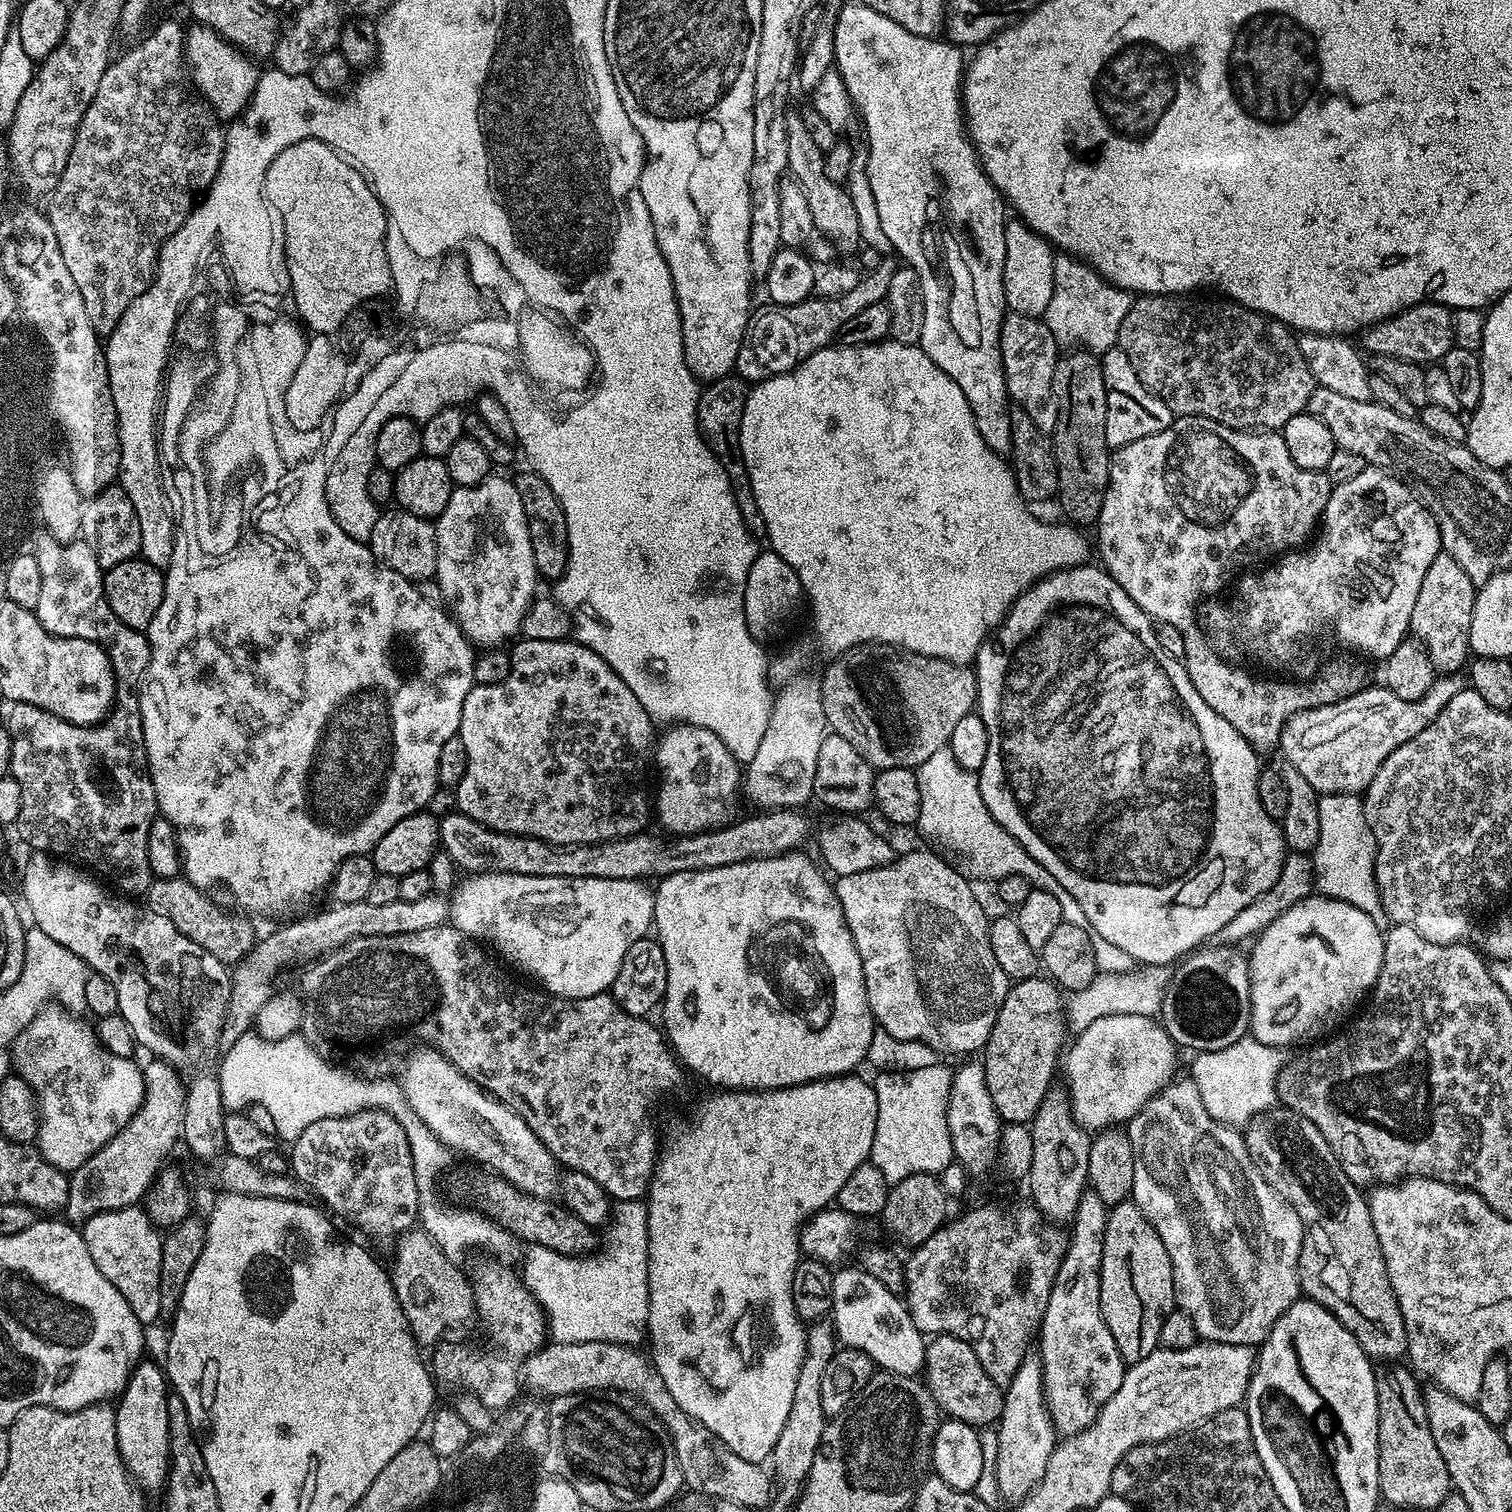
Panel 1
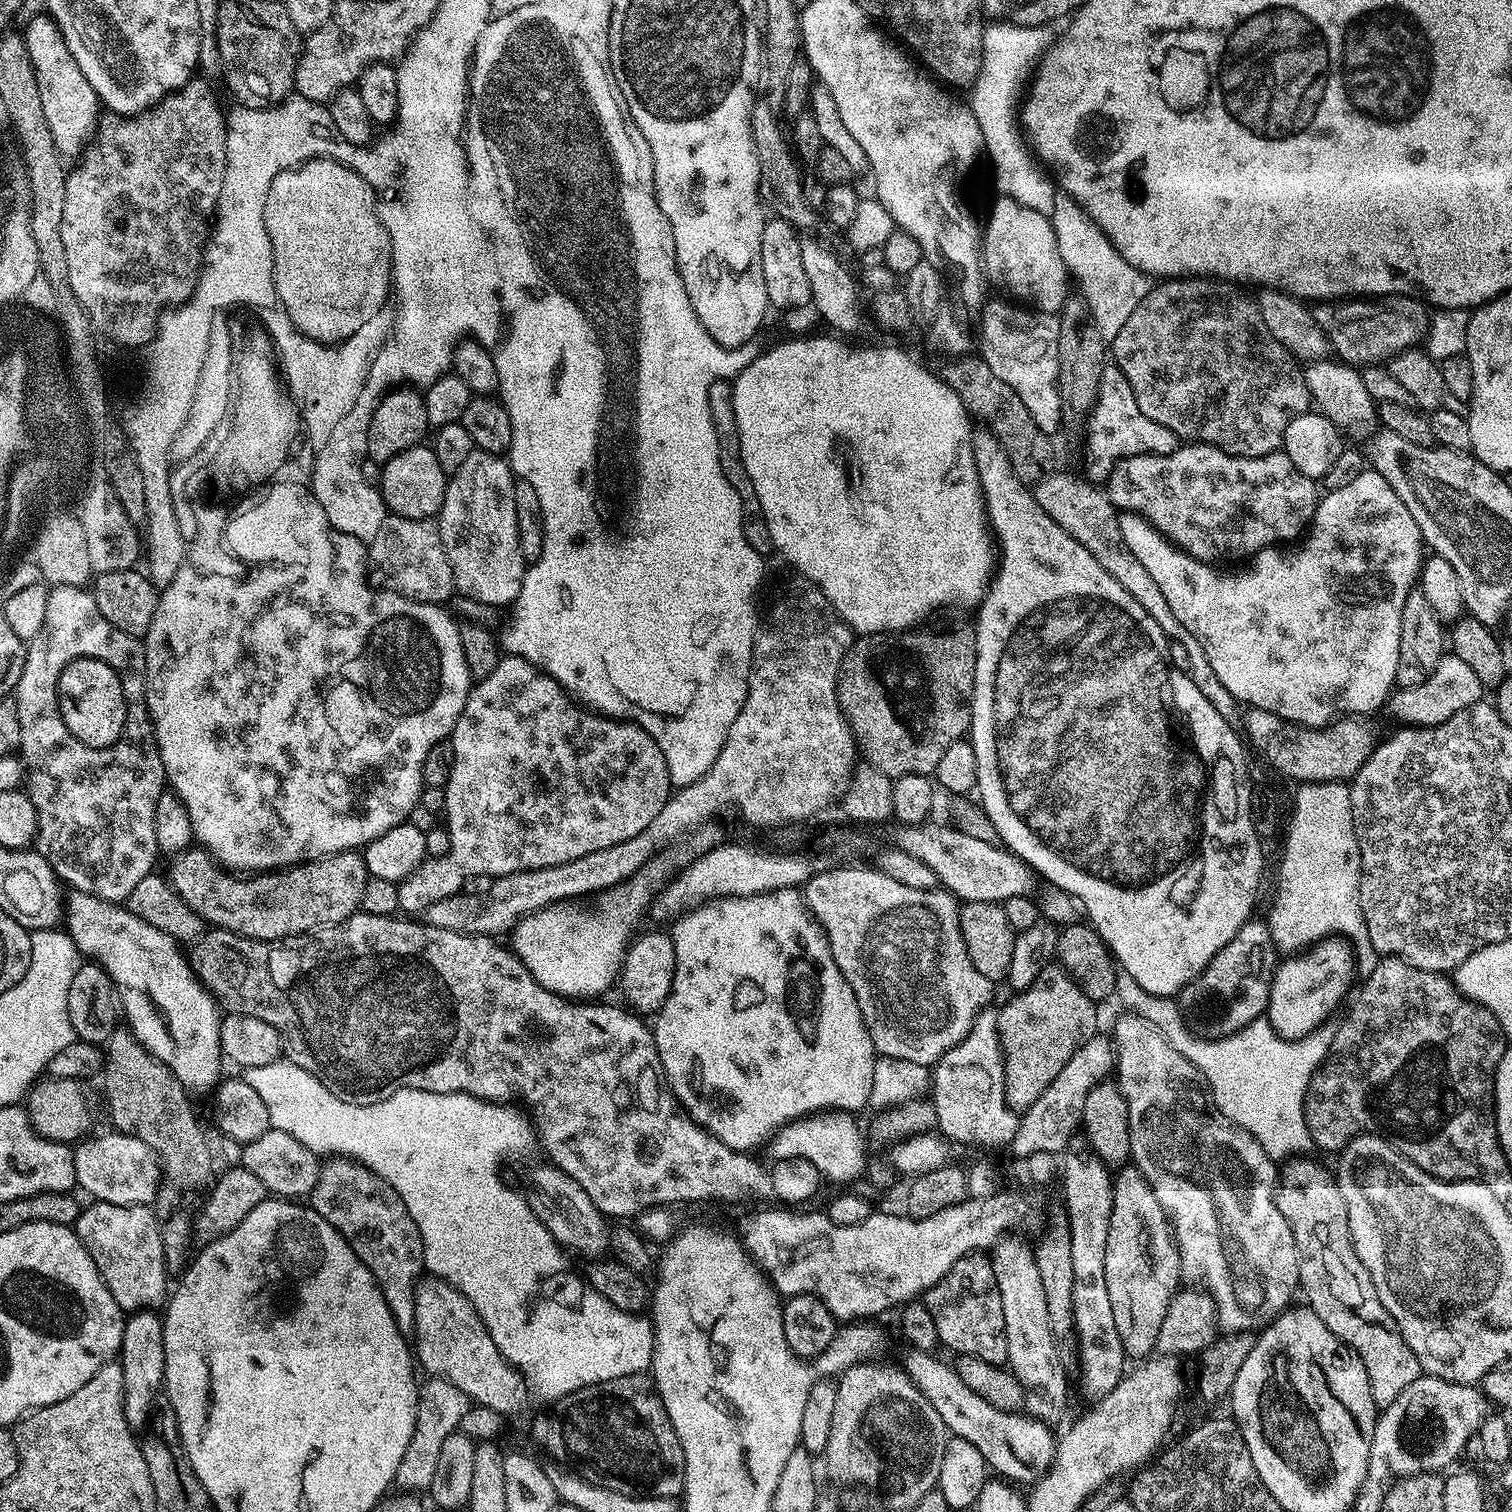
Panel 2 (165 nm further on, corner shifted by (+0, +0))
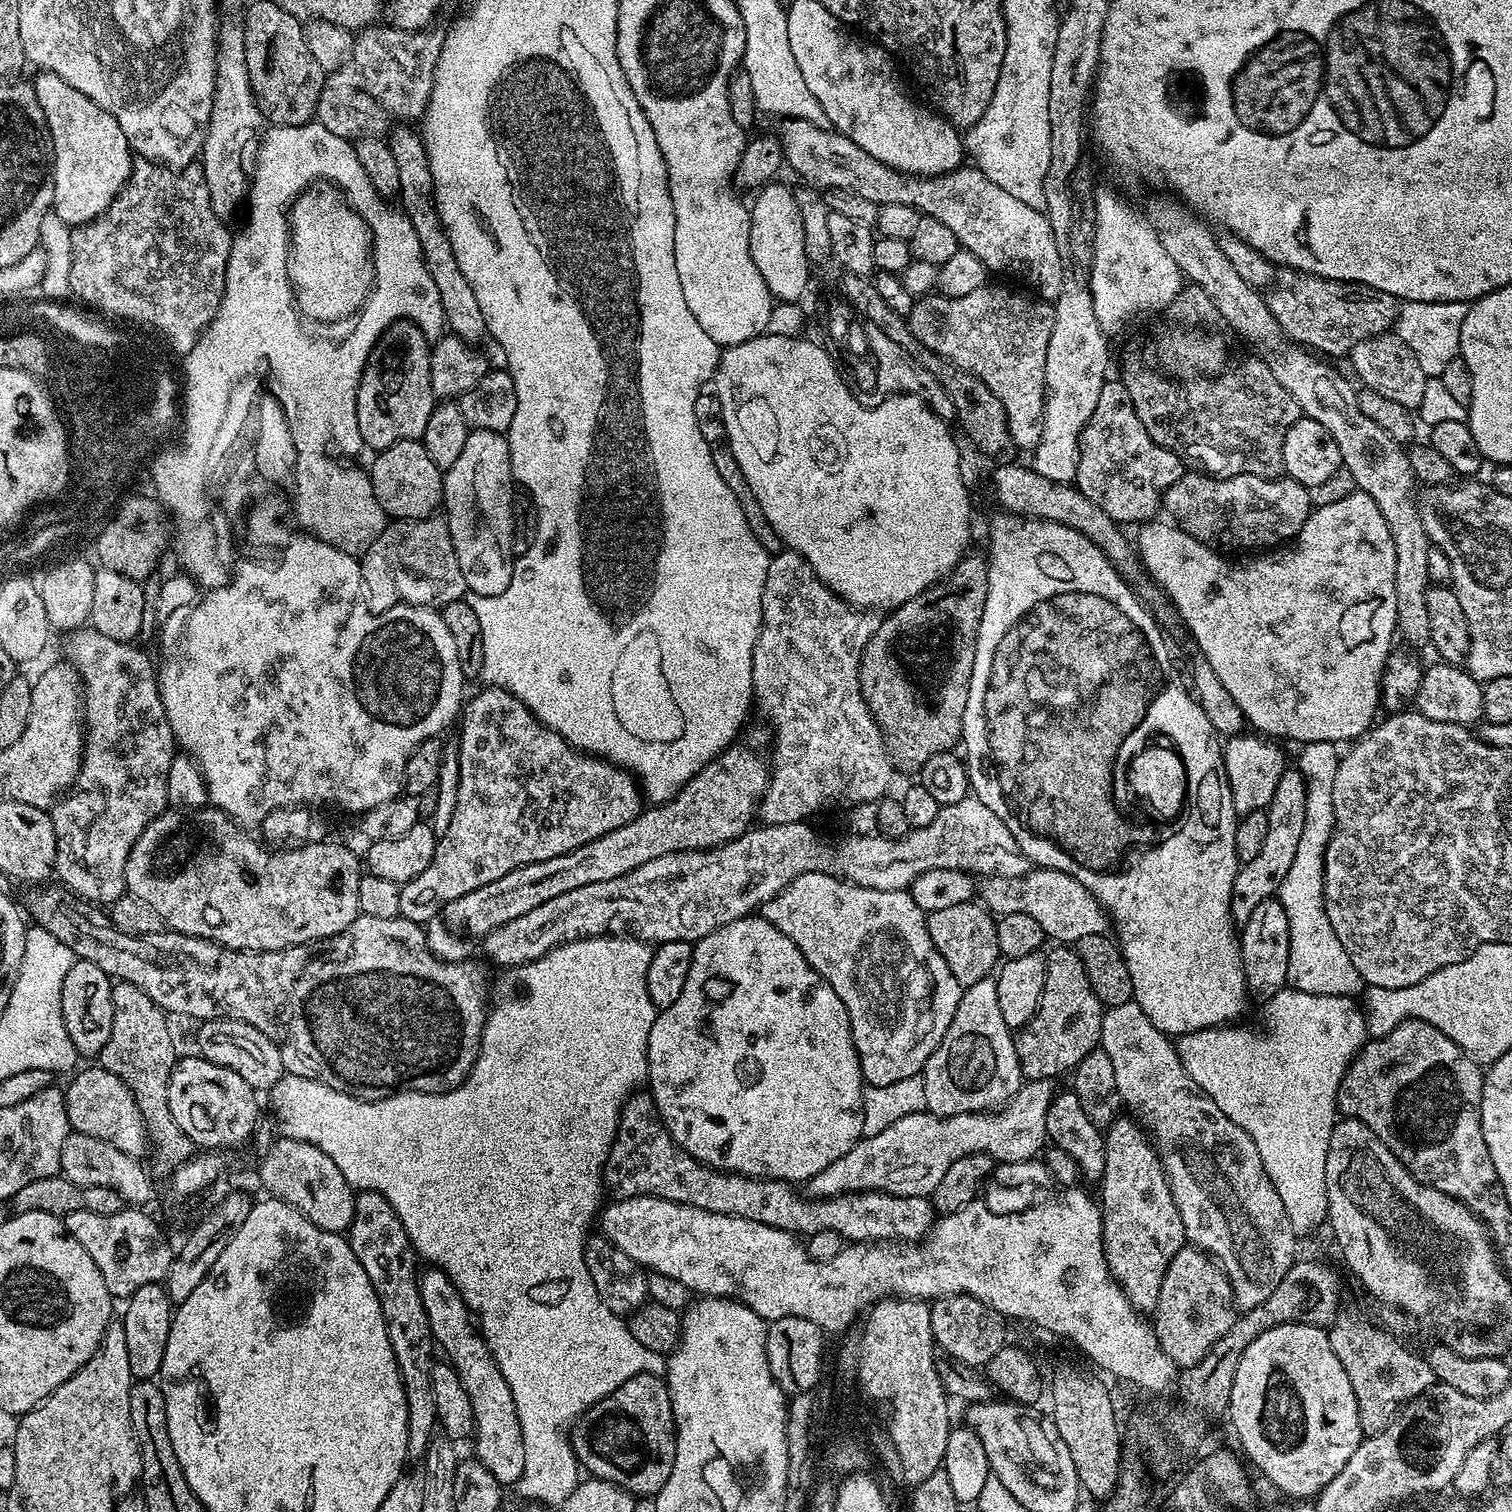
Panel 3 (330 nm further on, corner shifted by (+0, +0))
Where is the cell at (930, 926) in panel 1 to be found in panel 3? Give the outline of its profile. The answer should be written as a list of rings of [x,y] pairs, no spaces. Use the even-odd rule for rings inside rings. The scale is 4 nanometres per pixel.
[[[811,872],[794,878],[790,886],[766,902],[762,915],[792,939],[808,965],[842,998],[865,1085],[890,1086],[923,1073],[924,1063],[954,1022],[954,1010],[958,1010],[964,988],[950,974],[946,958],[938,954],[930,938],[927,915],[914,902],[911,891],[860,888],[839,876]]]

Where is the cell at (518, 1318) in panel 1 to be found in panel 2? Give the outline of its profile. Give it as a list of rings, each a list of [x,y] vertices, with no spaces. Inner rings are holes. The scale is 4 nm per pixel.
[[[428,1378],[425,1381],[425,1384],[423,1381],[418,1388],[414,1434],[410,1438],[410,1446],[406,1446],[406,1454],[402,1454],[402,1462],[398,1462],[394,1481],[395,1487],[404,1494],[420,1494],[423,1488],[424,1491],[431,1489],[442,1442],[446,1442],[451,1432],[457,1431],[459,1420],[470,1407],[468,1396],[462,1394],[458,1386],[435,1378]]]

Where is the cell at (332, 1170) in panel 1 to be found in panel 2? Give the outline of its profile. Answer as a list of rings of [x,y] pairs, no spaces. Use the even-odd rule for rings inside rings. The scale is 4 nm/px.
[[[332,1158],[320,1169],[310,1207],[350,1242],[354,1254],[358,1254],[366,1270],[374,1274],[398,1330],[415,1333],[414,1300],[416,1285],[425,1271],[424,1247],[422,1234],[418,1234],[418,1226],[414,1226],[414,1218],[410,1218],[399,1194],[364,1165],[347,1158]]]

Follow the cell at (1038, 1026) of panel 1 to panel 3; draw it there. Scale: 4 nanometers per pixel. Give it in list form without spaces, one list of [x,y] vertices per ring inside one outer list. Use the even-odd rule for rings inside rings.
[[[1056,946],[1046,956],[1046,982],[1042,990],[1042,998],[1038,1002],[1038,1010],[1034,1018],[1015,1033],[1016,1053],[1020,1063],[1020,1075],[1025,1081],[1052,1080],[1063,1072],[1071,1073],[1086,1058],[1086,1054],[1097,1051],[1102,1030],[1102,1018],[1105,1007],[1090,988],[1090,978],[1086,976],[1086,966],[1082,966],[1082,958],[1078,958],[1075,947]]]

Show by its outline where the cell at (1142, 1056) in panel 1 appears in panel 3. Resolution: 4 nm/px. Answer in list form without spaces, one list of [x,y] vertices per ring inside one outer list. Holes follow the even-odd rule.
[[[1052,1080],[1021,1083],[1002,1110],[953,1116],[935,1116],[925,1110],[899,1118],[880,1134],[863,1137],[842,1158],[830,1162],[826,1170],[811,1176],[806,1182],[807,1195],[835,1198],[847,1192],[889,1192],[895,1196],[931,1197],[946,1170],[971,1152],[981,1152],[1004,1164],[1020,1164],[1031,1156],[1039,1157],[1048,1140],[1046,1110],[1050,1110],[1054,1095],[1052,1086]]]

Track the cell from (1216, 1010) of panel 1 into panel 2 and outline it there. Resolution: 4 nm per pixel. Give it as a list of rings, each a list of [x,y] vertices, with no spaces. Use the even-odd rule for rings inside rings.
[[[1259,918],[1247,920],[1238,934],[1218,950],[1206,970],[1178,994],[1178,1007],[1188,1027],[1198,1036],[1217,1040],[1261,1019],[1268,1011],[1277,967],[1278,953],[1267,923]]]

